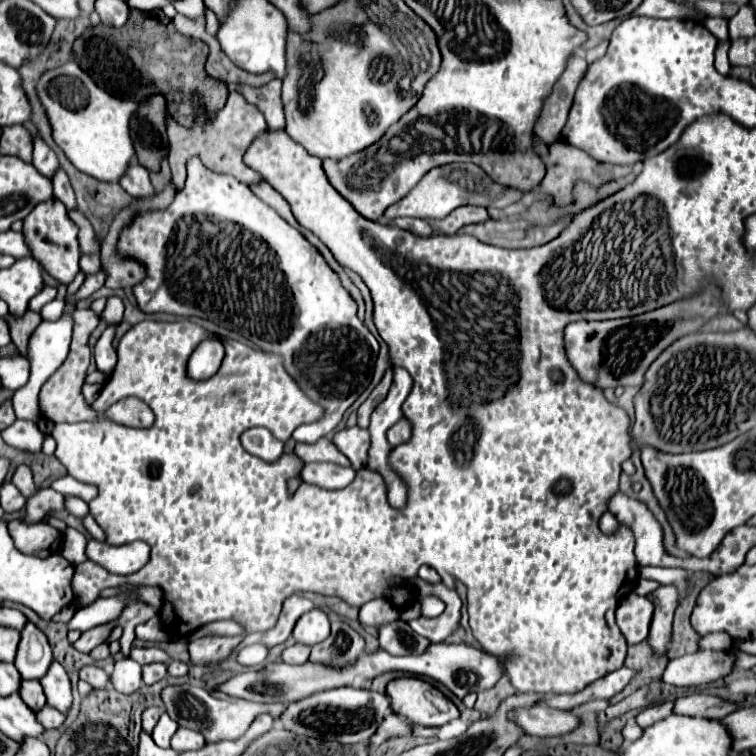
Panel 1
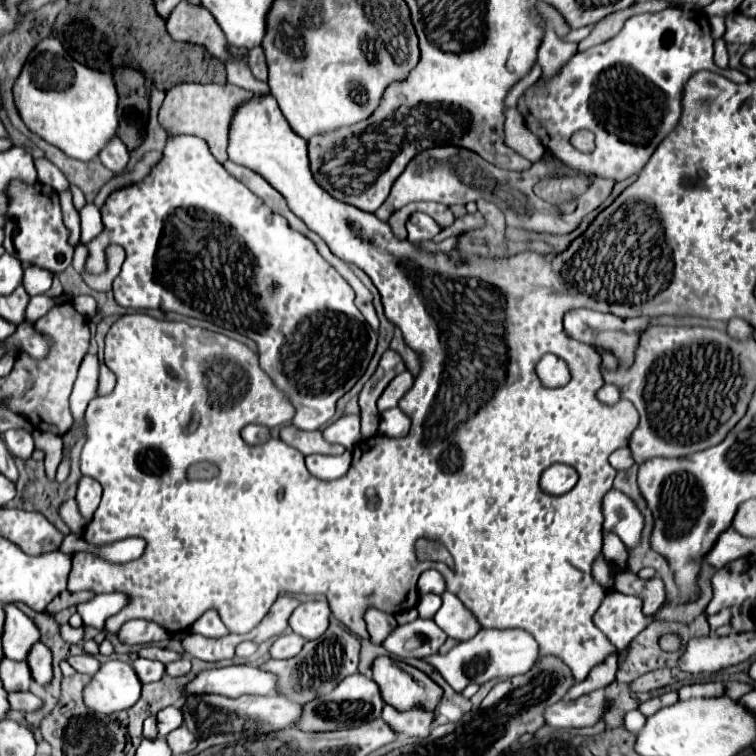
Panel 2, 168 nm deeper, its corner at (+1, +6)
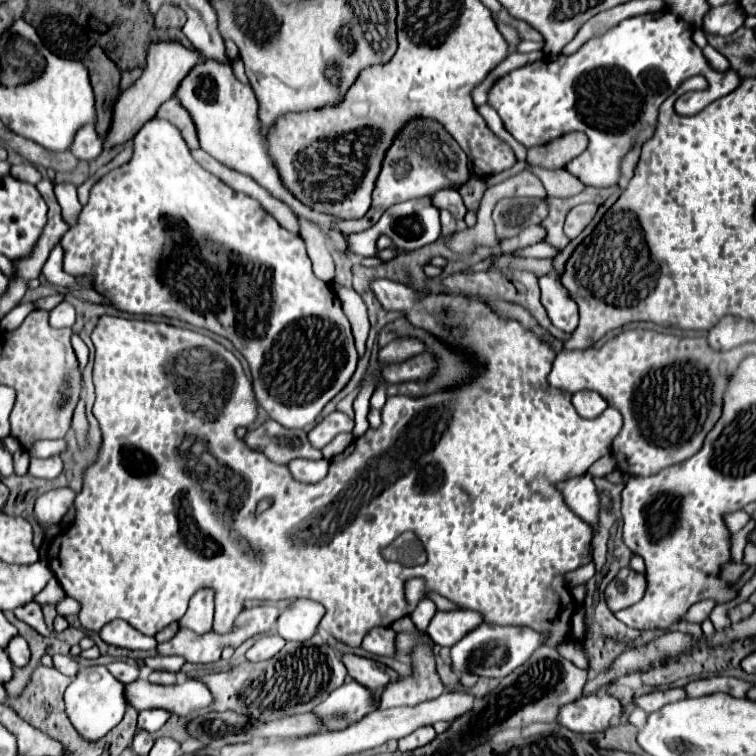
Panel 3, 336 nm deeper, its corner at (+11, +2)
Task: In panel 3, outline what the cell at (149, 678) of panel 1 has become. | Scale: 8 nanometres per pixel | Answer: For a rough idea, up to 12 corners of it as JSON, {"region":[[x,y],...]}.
{"region":[[107,664],[107,670],[123,684],[139,678],[139,664]]}

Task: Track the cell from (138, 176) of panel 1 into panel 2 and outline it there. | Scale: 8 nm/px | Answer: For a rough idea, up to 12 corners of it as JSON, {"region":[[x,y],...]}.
{"region":[[111,138],[99,160],[115,174],[125,172],[129,152]]}

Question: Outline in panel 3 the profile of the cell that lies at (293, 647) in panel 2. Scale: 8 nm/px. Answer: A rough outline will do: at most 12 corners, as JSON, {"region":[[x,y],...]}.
{"region":[[277,634],[259,638],[247,660],[261,662],[273,658],[285,646]]}

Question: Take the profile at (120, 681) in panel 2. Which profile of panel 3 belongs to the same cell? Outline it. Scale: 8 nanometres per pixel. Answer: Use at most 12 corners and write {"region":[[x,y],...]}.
{"region":[[105,666],[81,668],[67,716],[87,740],[121,722],[125,686]]}

